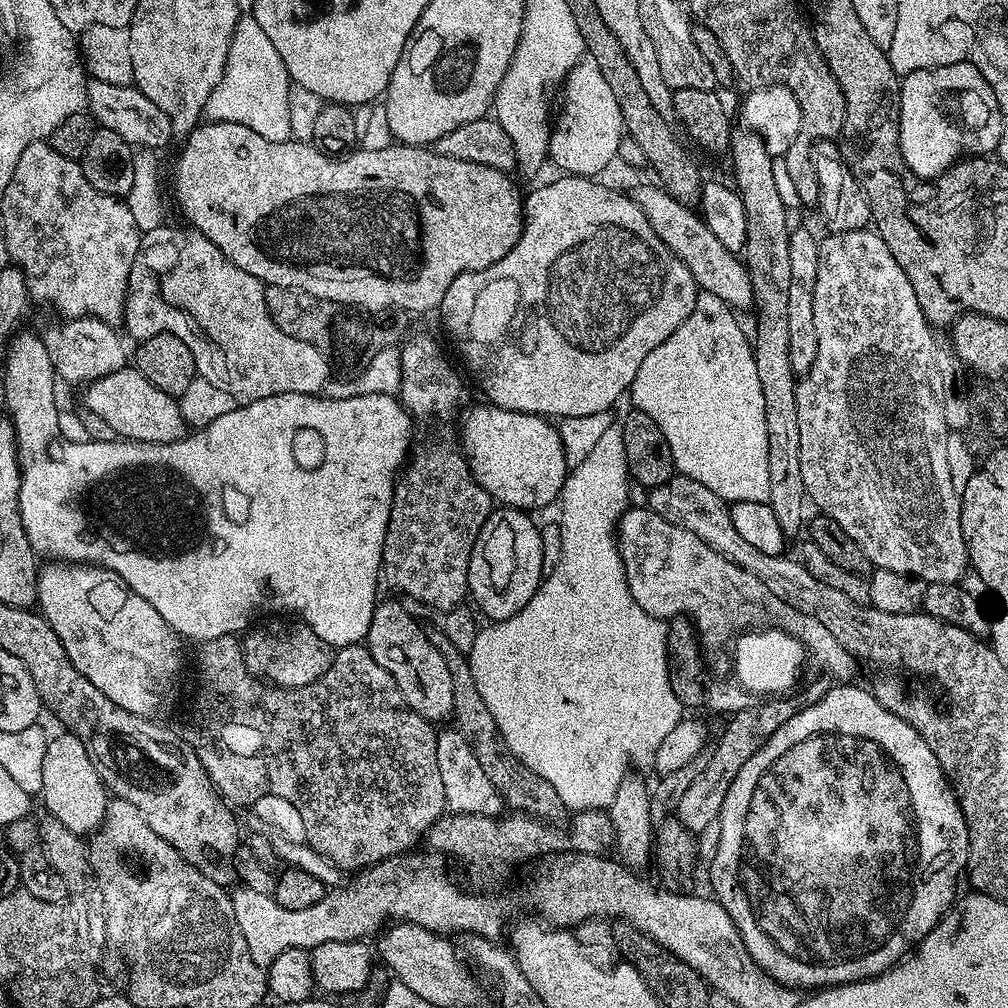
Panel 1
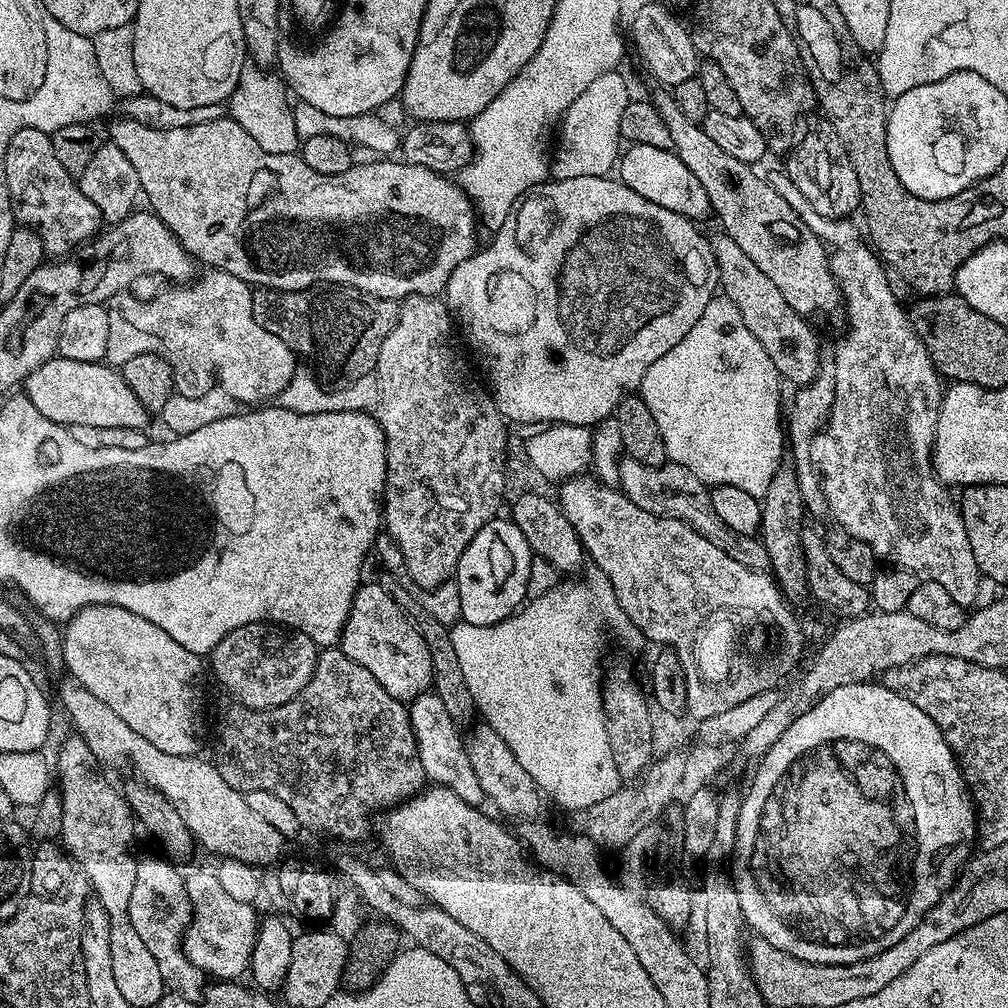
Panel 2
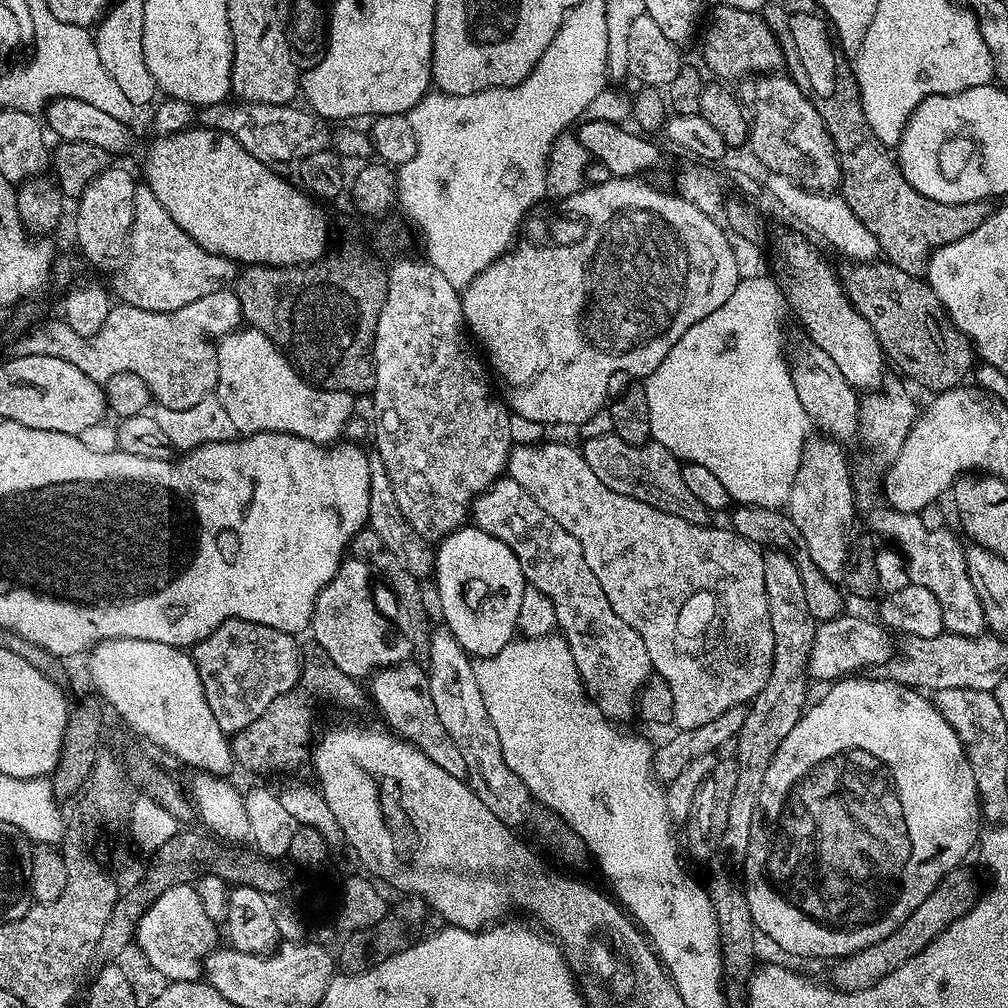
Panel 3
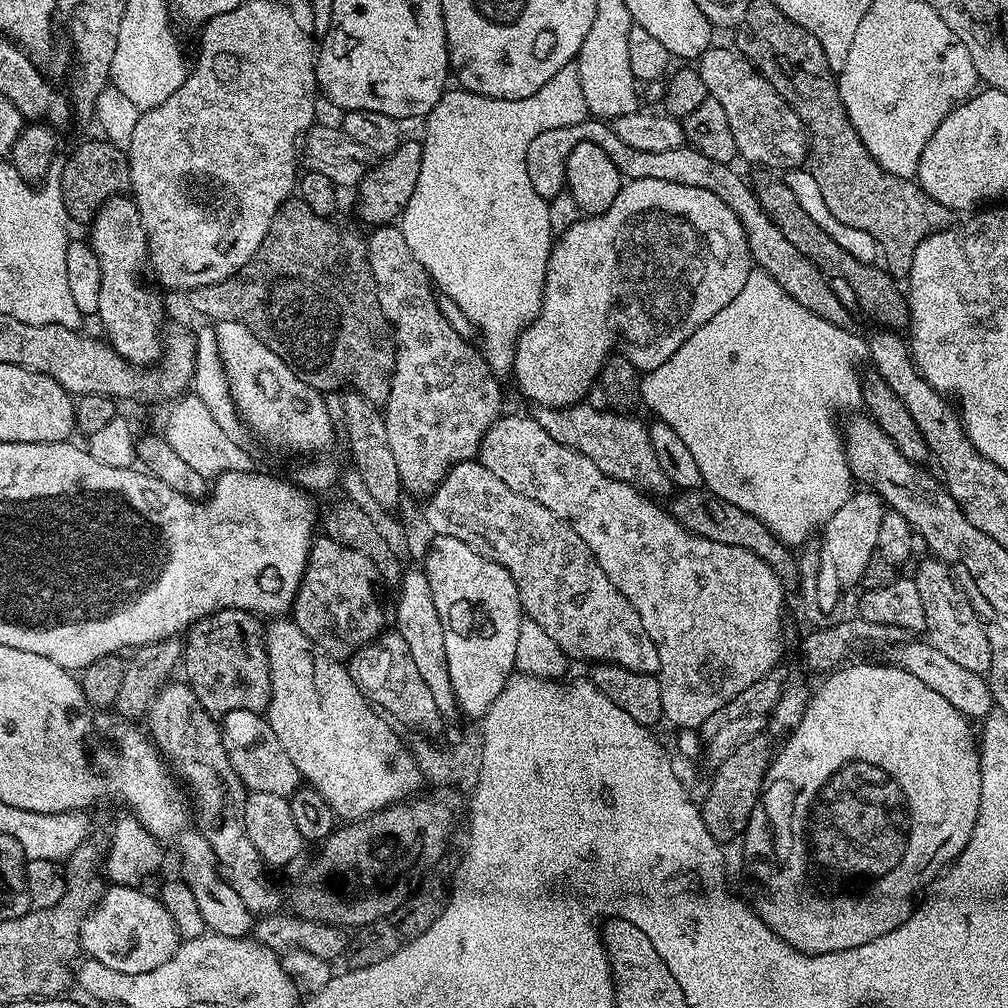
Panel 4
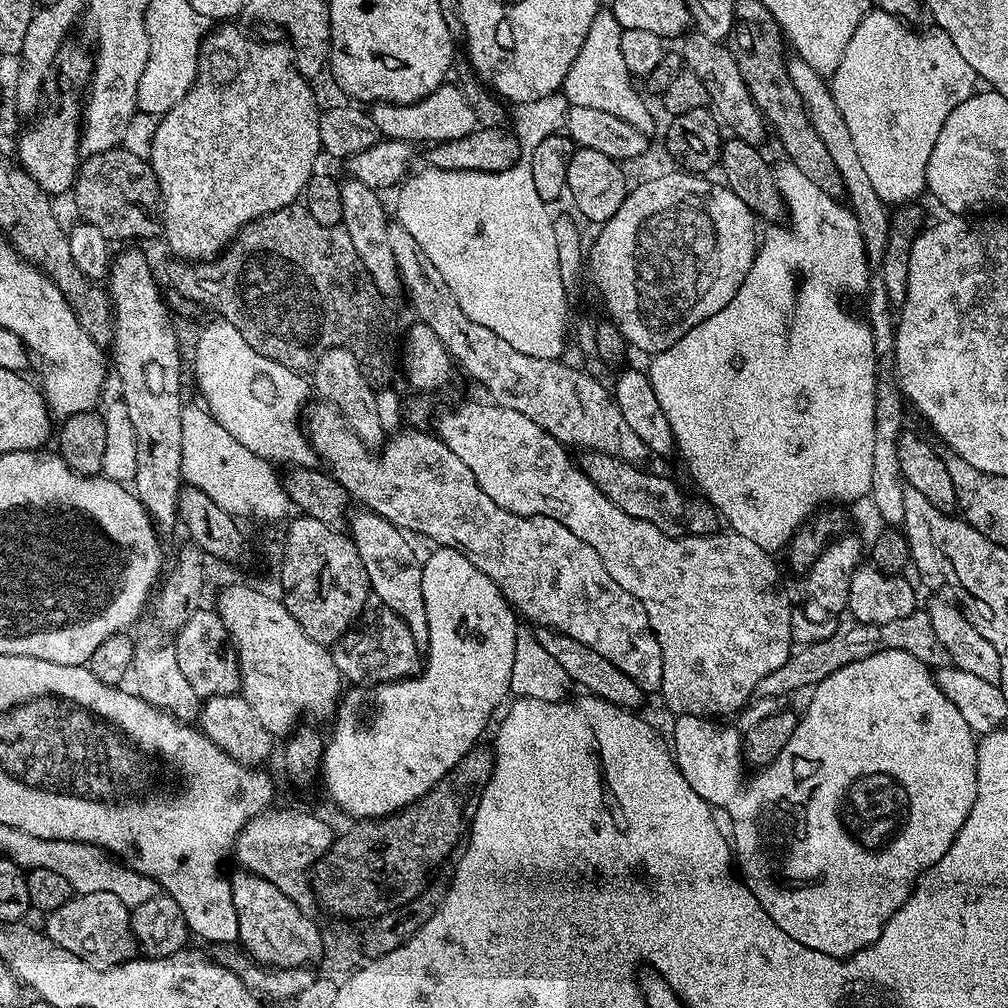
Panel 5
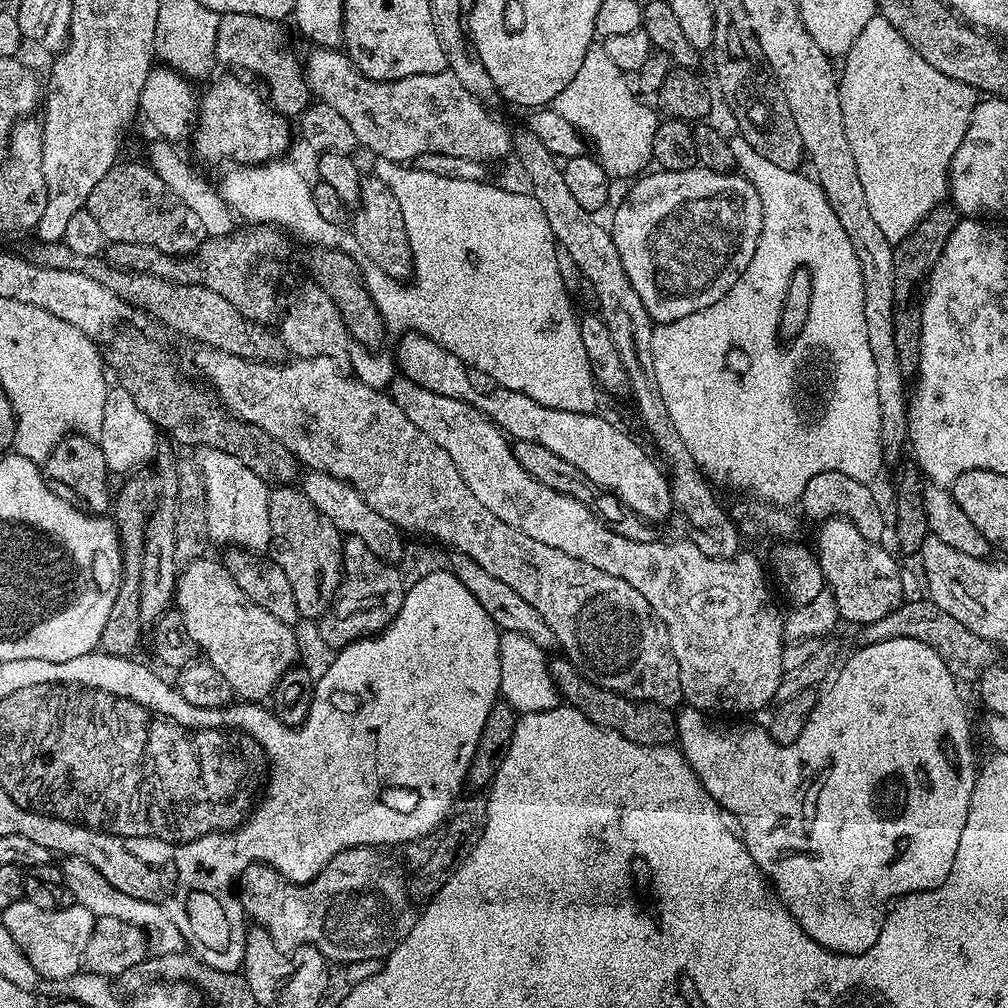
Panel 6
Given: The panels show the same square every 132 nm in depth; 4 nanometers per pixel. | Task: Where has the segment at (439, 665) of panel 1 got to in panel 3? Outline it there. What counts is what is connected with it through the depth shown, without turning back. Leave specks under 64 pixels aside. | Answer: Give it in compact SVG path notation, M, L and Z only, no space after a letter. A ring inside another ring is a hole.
M341 559L338 570L330 582L320 589L314 602L311 639L342 670L342 674L360 678L363 672L388 668L392 664L403 664L414 651L414 645L404 633L400 632L389 617L380 613L376 600L372 597L373 569L364 560Z

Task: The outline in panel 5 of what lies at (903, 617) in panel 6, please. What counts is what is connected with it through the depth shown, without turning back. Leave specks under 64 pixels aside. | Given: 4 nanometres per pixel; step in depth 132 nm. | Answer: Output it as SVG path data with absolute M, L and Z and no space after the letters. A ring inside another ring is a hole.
M917 610L911 612L906 618L898 618L895 622L882 622L881 624L857 624L848 622L840 626L836 633L825 641L814 642L797 647L774 674L768 674L756 687L757 697L781 696L788 698L791 692L799 688L811 690L821 684L834 670L842 670L842 666L850 666L850 662L862 662L862 658L870 658L886 650L902 650L906 654L914 654L918 662L933 670L947 668L952 664L950 654L938 634L934 634L934 626L930 626L927 611Z

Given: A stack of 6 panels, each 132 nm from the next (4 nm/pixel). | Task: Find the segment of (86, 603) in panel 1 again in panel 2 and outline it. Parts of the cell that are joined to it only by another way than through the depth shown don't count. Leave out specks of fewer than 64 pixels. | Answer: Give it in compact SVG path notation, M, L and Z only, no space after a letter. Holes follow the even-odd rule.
M91 604L81 608L78 612L73 612L71 620L63 625L62 631L64 666L67 675L86 690L90 690L90 694L94 694L94 698L106 702L106 706L110 706L110 710L114 710L114 714L118 714L118 718L122 718L122 722L126 722L126 726L130 726L130 730L142 734L142 738L148 739L153 746L158 746L158 750L166 750L166 754L194 756L201 751L199 749L201 657L195 656L190 650L186 650L186 646L178 646L178 642L174 642L174 638L170 638L170 634L166 634L166 630L158 630L158 626L154 626L154 622L146 622L146 618L142 618L139 614L130 614L130 610L122 610L122 606L114 606L113 604Z

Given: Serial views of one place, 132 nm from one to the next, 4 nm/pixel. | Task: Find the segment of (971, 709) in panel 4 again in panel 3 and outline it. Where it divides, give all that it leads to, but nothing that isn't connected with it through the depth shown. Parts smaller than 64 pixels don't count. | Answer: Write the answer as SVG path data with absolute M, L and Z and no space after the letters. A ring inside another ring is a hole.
M841 614L833 620L823 621L814 634L814 646L808 659L808 676L813 681L828 680L835 682L841 678L860 674L863 668L871 669L884 663L893 655L891 631L885 630L875 619L867 620L864 616L848 616Z

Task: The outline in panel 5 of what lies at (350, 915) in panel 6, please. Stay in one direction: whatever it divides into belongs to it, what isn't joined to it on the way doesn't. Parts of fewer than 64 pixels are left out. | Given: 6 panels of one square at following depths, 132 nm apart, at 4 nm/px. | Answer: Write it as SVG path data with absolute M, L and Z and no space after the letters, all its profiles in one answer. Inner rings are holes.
M290 808L272 811L261 812L240 831L234 845L234 857L236 856L241 863L239 865L245 871L266 878L266 882L278 886L282 894L300 902L303 901L304 895L309 895L309 873L328 853L334 839L334 831L332 832L331 826L326 821L319 820L308 812L294 812Z

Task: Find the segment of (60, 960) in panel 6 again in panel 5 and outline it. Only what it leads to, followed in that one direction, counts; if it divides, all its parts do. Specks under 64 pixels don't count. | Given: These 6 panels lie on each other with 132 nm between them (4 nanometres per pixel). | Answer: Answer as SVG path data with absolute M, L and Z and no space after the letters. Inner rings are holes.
M95 892L76 894L61 908L47 913L46 935L62 950L70 950L95 968L112 968L137 955L136 935L132 932L129 905L123 904L114 894Z

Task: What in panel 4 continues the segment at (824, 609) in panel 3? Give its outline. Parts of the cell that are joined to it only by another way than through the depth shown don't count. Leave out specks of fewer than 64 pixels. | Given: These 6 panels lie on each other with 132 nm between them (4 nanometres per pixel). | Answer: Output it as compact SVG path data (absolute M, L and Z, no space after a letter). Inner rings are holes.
M684 490L672 500L672 517L688 532L706 538L710 542L722 542L726 546L748 548L762 562L766 562L776 571L785 585L791 586L799 581L800 570L797 557L789 545L783 544L766 525L754 514L742 510L725 500L719 500L707 490Z

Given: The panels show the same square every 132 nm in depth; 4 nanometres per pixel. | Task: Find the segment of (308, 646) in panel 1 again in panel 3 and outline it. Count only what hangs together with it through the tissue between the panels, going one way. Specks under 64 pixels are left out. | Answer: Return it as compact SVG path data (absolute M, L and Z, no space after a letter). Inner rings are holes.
M224 620L222 626L202 638L202 642L192 645L190 655L198 670L198 678L202 678L206 702L210 702L210 710L225 734L241 732L267 710L274 698L293 691L299 685L302 648L296 645L296 640L297 637L293 633L274 630L274 626L262 626L245 620Z

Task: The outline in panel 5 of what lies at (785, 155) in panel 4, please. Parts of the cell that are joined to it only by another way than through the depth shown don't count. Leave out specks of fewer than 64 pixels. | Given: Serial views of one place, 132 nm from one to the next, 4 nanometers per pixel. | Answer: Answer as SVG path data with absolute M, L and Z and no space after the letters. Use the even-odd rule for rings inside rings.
M693 31L683 37L684 60L687 71L702 78L702 86L706 86L706 94L717 117L722 121L723 127L728 128L733 137L744 140L748 144L759 145L760 139L766 132L766 121L760 112L760 107L750 98L750 90L746 90L746 82L732 56L731 47L723 43L706 38L703 34Z

